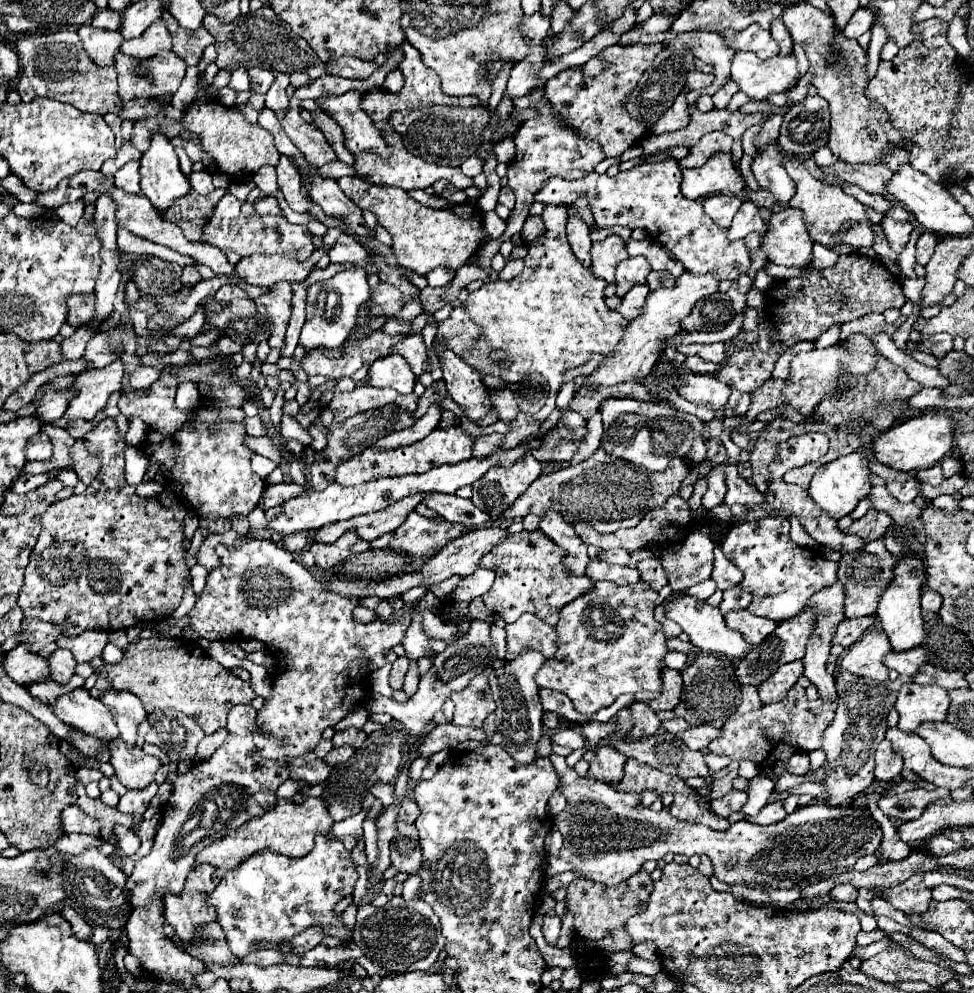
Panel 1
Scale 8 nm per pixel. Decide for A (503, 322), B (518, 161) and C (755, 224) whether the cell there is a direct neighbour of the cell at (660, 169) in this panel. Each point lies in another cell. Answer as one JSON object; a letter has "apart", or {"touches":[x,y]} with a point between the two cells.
{"A":{"touches":[556,204]},"B":{"touches":[563,179]},"C":{"touches":[729,237]}}

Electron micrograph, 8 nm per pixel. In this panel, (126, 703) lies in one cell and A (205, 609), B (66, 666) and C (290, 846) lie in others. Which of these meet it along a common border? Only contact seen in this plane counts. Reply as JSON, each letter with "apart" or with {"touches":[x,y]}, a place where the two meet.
{"A":"apart","B":"apart","C":"apart"}

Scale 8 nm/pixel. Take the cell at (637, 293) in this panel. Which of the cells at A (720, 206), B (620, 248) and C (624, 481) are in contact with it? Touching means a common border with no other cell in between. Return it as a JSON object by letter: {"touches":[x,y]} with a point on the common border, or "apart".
{"A":"apart","B":"apart","C":"apart"}

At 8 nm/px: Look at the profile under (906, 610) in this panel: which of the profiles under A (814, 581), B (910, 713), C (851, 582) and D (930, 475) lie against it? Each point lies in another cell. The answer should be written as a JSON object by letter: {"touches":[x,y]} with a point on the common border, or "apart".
{"A":"apart","B":"apart","C":{"touches":[886,587]},"D":"apart"}

